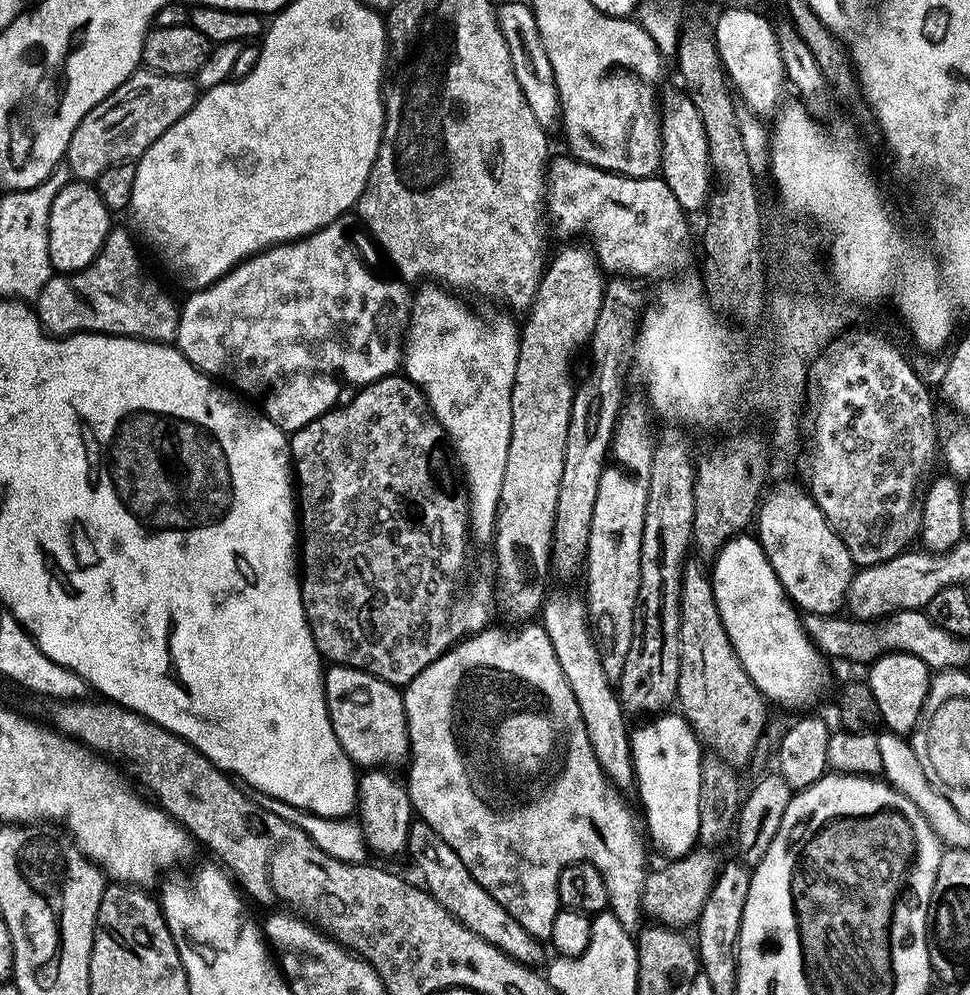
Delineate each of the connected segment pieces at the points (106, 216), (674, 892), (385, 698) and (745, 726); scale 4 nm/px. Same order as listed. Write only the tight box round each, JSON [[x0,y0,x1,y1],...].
[[50,182,114,274],[643,846,720,930],[324,666,409,770],[676,559,768,768]]

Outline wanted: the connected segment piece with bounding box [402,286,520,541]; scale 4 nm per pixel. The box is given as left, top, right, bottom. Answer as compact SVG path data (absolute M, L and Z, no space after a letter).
M424 286L420 293L414 296L414 311L408 321L408 330L404 342L404 354L402 357L402 372L408 379L414 381L422 390L422 394L428 399L428 405L432 407L432 413L438 418L438 422L444 428L445 437L456 447L456 456L464 467L464 480L468 483L466 495L468 497L469 509L468 519L470 521L470 532L473 537L480 540L491 541L496 530L496 507L498 498L502 494L502 478L506 474L506 450L510 450L510 426L512 415L510 414L510 394L516 381L516 363L518 362L518 350L520 349L520 328L512 320L500 316L493 324L487 324L480 316L475 316L466 305L463 304L459 295L445 290L440 286Z

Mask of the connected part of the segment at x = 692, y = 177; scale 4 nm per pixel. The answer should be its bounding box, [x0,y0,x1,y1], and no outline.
[659,90,714,213]

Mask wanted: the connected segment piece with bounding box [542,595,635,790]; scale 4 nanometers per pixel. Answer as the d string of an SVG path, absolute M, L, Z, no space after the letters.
M549 595L542 605L542 623L554 646L554 654L558 654L558 666L562 666L562 674L566 674L570 690L574 690L574 698L578 698L578 710L582 710L587 734L603 772L617 788L631 789L635 783L635 768L632 764L630 727L624 721L626 713L620 707L617 689L606 670L602 670L602 658L598 658L592 630L588 627L585 601L576 596Z

